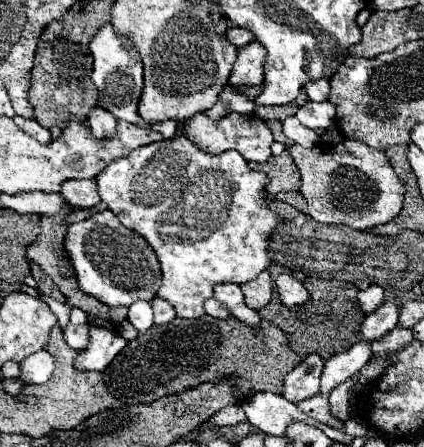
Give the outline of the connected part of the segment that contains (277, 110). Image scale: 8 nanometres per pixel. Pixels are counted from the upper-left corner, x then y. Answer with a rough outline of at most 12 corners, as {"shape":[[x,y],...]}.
{"shape":[[306,93],[286,105],[256,107],[260,119],[280,119],[296,115],[298,107],[308,101]]}

